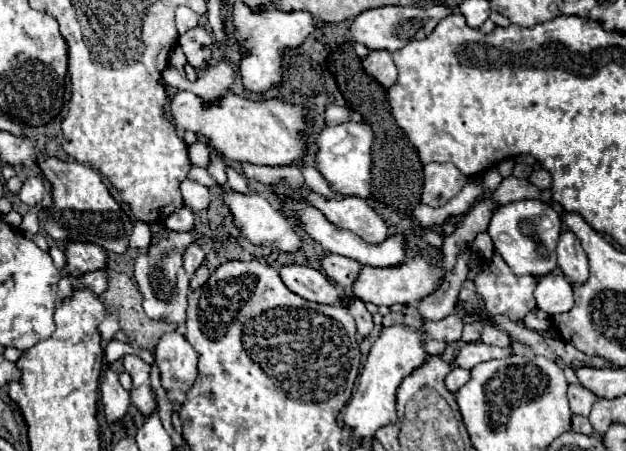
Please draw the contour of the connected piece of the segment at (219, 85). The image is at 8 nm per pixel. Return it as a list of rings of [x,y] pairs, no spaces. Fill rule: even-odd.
[[[228,53],[218,57],[216,63],[210,63],[206,69],[202,69],[194,83],[182,79],[182,75],[174,67],[166,69],[166,73],[164,73],[164,83],[178,87],[178,89],[192,91],[206,105],[222,99],[228,93],[228,89],[232,89],[234,81],[236,81],[236,73],[234,73],[232,61],[228,59]],[[168,79],[170,79],[170,83],[168,83]]]

